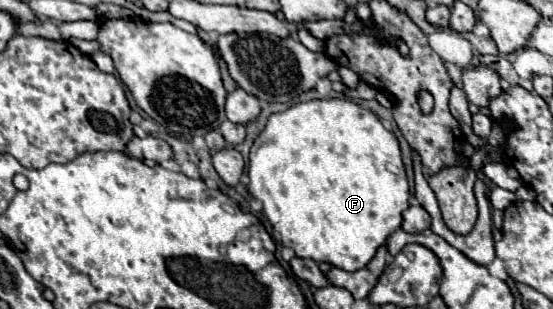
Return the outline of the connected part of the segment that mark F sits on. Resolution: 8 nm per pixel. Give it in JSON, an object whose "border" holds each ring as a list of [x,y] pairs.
{"border":[[[346,98],[310,100],[310,102],[290,106],[284,112],[272,114],[266,122],[266,128],[254,140],[252,150],[250,150],[250,184],[248,184],[248,190],[254,198],[258,198],[262,202],[266,218],[270,220],[270,224],[282,236],[282,244],[292,248],[296,252],[296,256],[312,258],[316,262],[330,262],[332,266],[338,266],[338,268],[348,270],[348,272],[354,272],[354,270],[360,270],[360,268],[368,266],[368,262],[376,256],[378,248],[382,244],[386,244],[388,236],[394,230],[400,228],[402,212],[410,206],[410,202],[408,202],[410,200],[410,186],[408,186],[406,170],[404,170],[404,164],[402,164],[402,156],[400,156],[400,144],[398,144],[396,136],[382,126],[382,122],[378,120],[378,116],[374,112],[370,112],[366,108],[360,108],[356,102],[346,100]]]}

